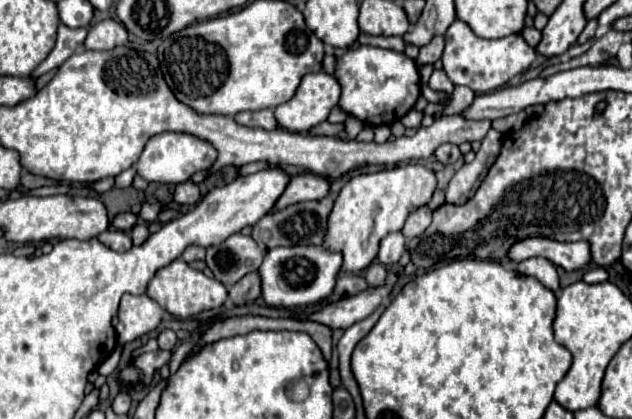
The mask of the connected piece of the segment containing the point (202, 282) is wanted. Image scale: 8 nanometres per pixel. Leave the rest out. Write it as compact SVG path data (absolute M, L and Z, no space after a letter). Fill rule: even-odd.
M176 258L168 266L160 268L154 278L148 284L146 294L154 298L166 312L170 312L176 318L188 318L194 314L200 314L204 310L212 310L224 304L228 292L226 286L214 278L208 278L204 272L190 268L182 258Z

